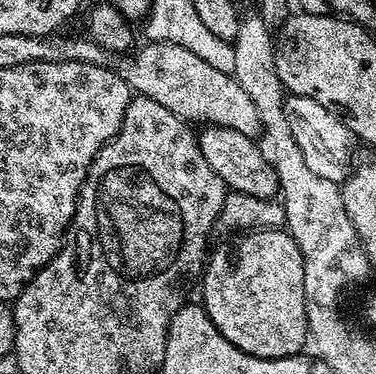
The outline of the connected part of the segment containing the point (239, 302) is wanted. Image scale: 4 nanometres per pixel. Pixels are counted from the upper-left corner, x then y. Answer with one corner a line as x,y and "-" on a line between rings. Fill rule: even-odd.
287,229
278,230
253,230
237,237
233,246
220,246
216,251
211,251
206,265
202,271
202,282
204,278
204,302
202,308
208,314
208,319
216,325
216,333
221,334
226,342
235,349
246,352
249,358
294,358
305,349
308,342
308,321
306,320
306,304
304,303
304,265
302,264
302,252
298,244
294,244
292,235

